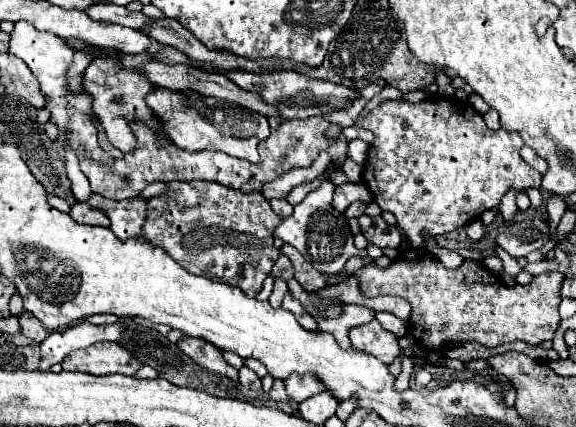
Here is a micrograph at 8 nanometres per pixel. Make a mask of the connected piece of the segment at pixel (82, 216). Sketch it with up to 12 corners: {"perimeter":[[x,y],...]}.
{"perimeter":[[75,203],[69,211],[71,219],[85,225],[109,227],[103,211],[87,203]]}

